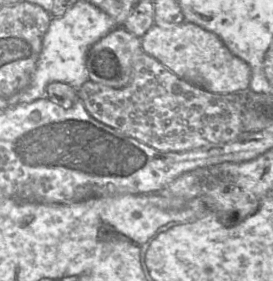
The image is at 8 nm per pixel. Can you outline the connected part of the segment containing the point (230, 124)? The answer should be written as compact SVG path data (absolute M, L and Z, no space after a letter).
M143 51L125 87L113 88L88 80L77 92L92 117L160 151L188 151L233 140L243 133L243 107L248 94L204 90L179 78Z

